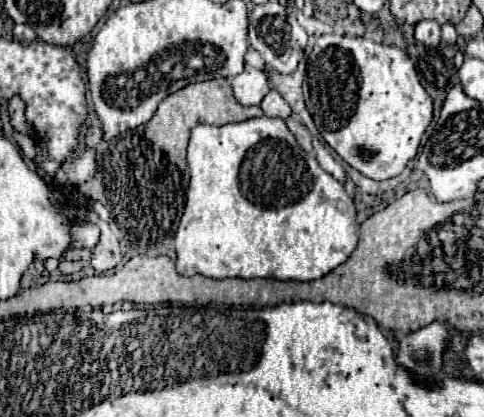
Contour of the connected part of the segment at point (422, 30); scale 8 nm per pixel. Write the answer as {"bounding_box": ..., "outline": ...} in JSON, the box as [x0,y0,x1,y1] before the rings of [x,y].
{"bounding_box":[415,21,441,47],"outline":[[[419,21],[415,25],[415,39],[425,47],[437,47],[441,41],[441,25],[435,21]]]}

